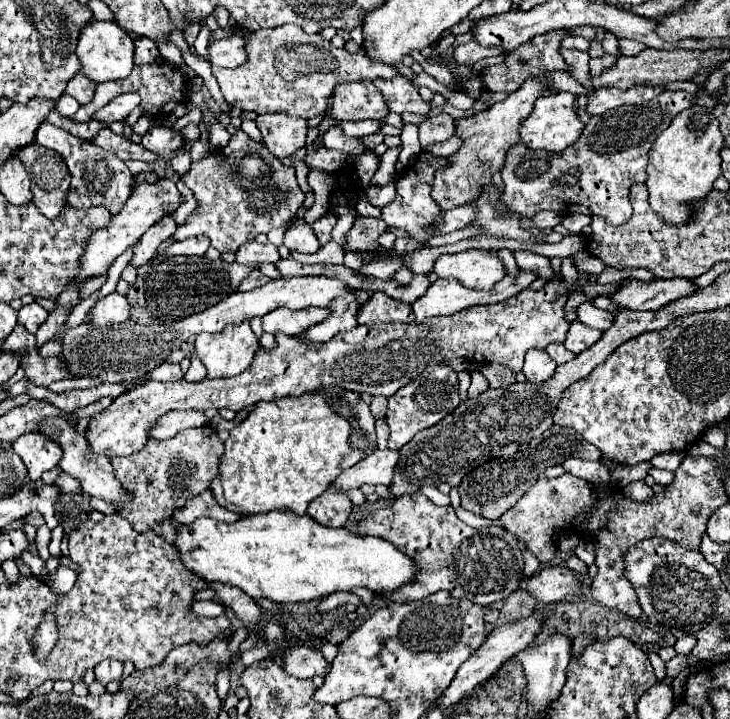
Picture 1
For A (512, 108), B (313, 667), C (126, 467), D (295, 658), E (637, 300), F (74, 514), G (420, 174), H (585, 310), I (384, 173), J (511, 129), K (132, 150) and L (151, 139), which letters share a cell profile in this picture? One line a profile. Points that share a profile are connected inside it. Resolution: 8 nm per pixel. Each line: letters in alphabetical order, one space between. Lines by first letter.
A J
B D
C
E
F
G
H
I
K
L

